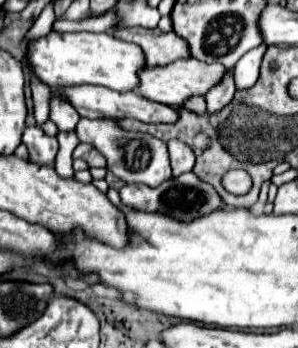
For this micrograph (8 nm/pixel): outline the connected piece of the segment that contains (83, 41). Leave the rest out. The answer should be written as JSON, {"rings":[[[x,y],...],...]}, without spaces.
{"rings":[[[49,33],[29,47],[29,59],[35,75],[49,87],[101,85],[113,91],[135,91],[139,71],[145,69],[145,53],[139,45],[121,41],[111,33]]]}

